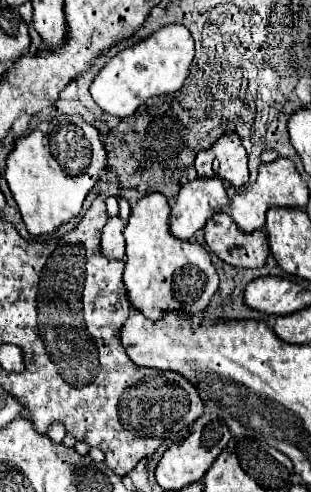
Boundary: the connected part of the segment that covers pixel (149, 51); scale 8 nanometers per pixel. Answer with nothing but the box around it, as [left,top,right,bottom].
[89,24,195,118]

